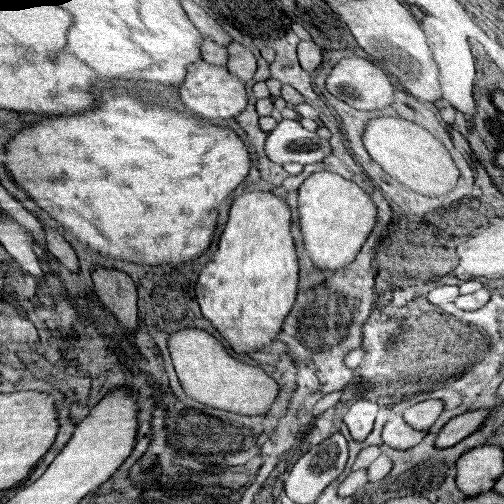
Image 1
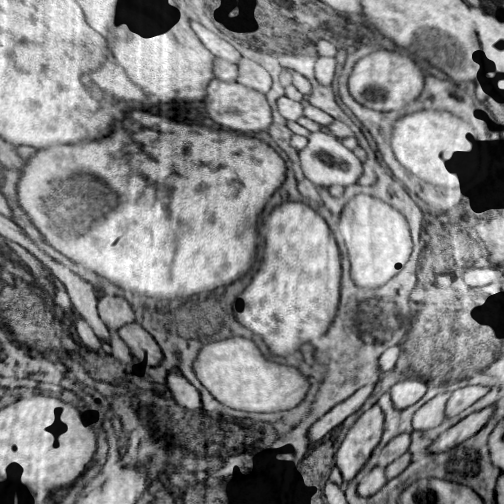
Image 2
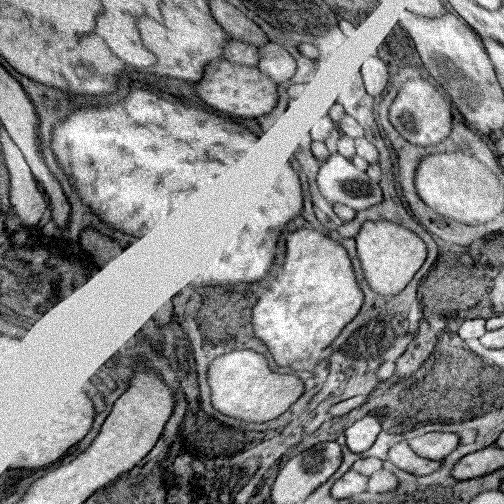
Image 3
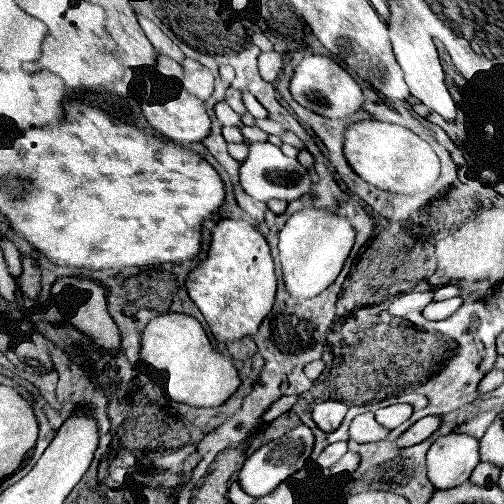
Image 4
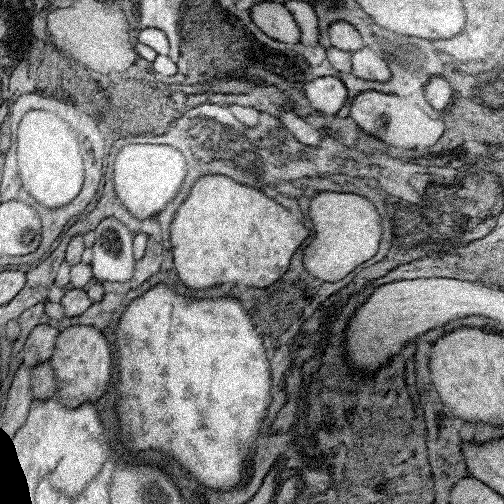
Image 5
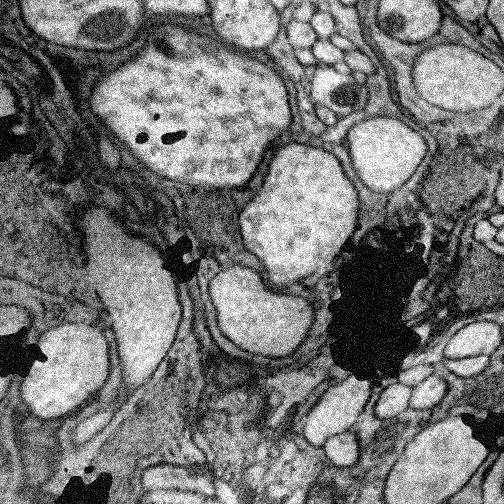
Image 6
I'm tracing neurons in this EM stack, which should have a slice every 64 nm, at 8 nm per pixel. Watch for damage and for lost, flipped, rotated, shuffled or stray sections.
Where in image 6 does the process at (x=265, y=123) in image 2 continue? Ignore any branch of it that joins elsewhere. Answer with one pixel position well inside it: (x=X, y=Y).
(x=247, y=20)

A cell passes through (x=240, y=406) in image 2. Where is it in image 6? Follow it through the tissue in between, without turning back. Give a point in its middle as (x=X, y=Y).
(x=271, y=325)

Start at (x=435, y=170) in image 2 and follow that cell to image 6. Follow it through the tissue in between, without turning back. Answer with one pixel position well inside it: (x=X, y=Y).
(x=451, y=76)

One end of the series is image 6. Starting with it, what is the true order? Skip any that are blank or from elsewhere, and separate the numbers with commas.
6, 5, 3, 1, 4, 2

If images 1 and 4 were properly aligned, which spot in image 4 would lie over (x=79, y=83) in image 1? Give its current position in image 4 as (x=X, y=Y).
(x=55, y=94)

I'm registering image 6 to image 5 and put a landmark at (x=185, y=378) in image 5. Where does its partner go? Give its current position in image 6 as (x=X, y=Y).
(x=200, y=107)

